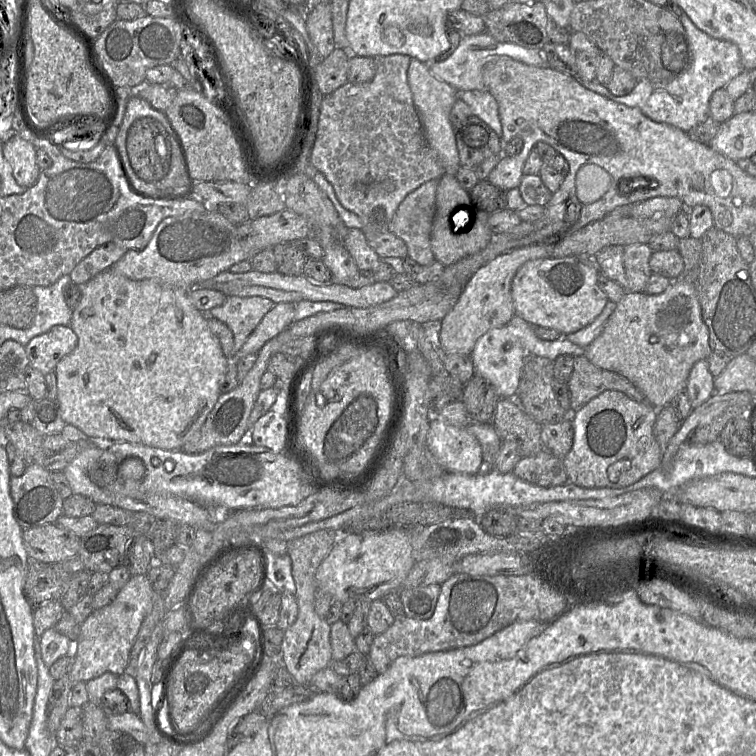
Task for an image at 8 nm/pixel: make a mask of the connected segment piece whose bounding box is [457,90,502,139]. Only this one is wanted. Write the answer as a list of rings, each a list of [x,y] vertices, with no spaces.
[[[457,91],[457,97],[470,107],[472,115],[485,122],[502,138],[502,126],[499,118],[498,103],[488,91]]]

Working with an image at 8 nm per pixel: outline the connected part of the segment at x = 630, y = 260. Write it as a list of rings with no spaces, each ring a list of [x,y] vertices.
[[[632,244],[624,247],[623,263],[626,273],[626,292],[644,292],[652,274],[649,268],[652,252],[648,244]]]

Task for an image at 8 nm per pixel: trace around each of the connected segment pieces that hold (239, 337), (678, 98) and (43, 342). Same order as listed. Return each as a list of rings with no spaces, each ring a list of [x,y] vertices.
[[[228,296],[223,304],[204,313],[223,322],[232,331],[234,359],[229,361],[235,361],[235,353],[273,305],[271,300],[260,296]]]
[[[683,12],[679,17],[687,34],[691,51],[690,67],[678,77],[667,83],[653,83],[647,79],[637,81],[634,89],[627,95],[615,96],[605,85],[595,81],[579,80],[581,85],[597,94],[628,107],[638,108],[649,119],[665,123],[688,132],[704,122],[709,116],[709,101],[717,89],[744,71],[738,46],[727,40],[713,38],[700,30]]]
[[[56,325],[32,338],[25,345],[25,351],[30,366],[45,375],[53,371],[58,362],[71,353],[76,345],[77,336],[72,328]]]

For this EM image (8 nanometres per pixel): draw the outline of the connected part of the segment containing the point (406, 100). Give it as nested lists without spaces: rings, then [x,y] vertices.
[[[393,54],[383,57],[374,57],[376,61],[376,73],[374,77],[364,83],[347,82],[333,93],[325,95],[320,106],[320,116],[318,120],[318,129],[316,140],[310,156],[310,163],[317,171],[322,173],[326,180],[332,185],[335,195],[340,204],[347,210],[356,214],[362,222],[362,231],[365,233],[385,233],[388,232],[388,226],[404,198],[427,181],[441,179],[445,175],[445,170],[436,153],[429,147],[423,132],[418,113],[414,106],[412,92],[410,90],[407,72],[411,57],[402,54]]]

